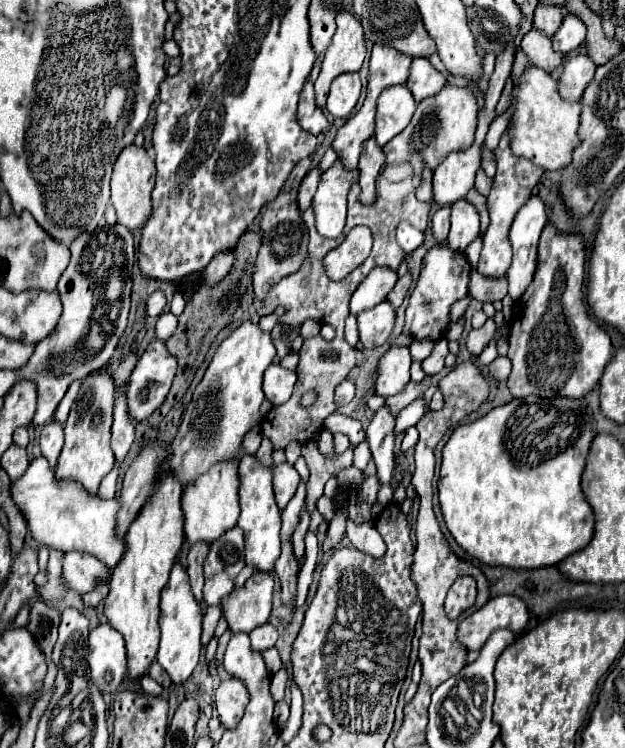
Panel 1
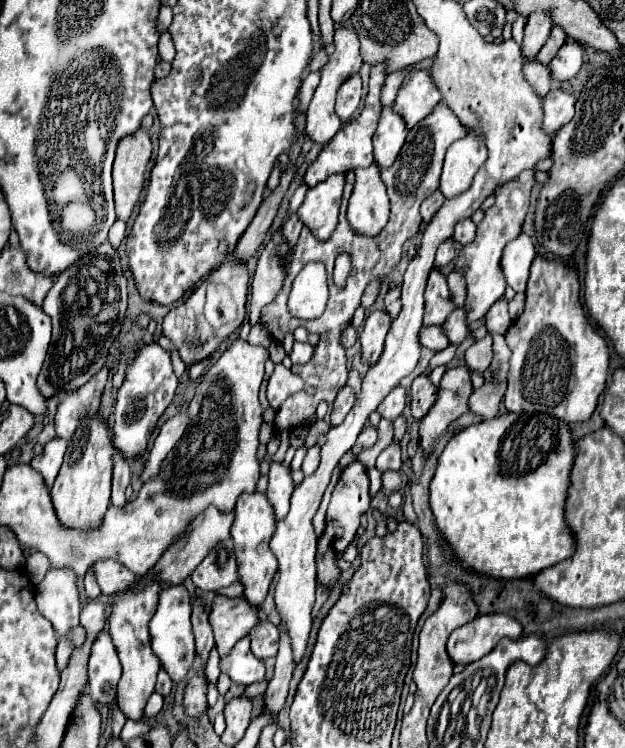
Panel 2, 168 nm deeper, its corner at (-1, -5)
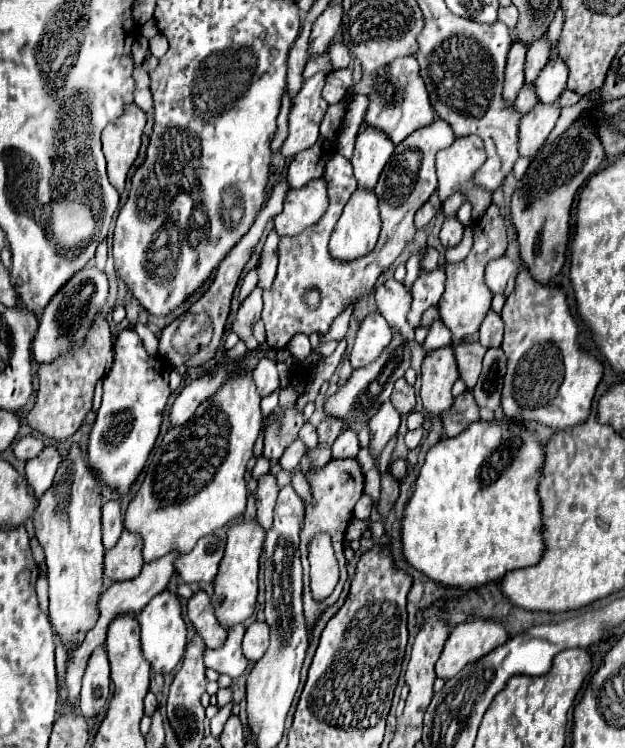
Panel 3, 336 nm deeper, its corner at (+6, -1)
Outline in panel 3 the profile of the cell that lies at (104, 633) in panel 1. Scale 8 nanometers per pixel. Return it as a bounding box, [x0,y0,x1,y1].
[80,648,110,716]

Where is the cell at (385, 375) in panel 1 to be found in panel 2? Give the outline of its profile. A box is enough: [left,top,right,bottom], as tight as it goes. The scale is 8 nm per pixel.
[377,386,407,422]

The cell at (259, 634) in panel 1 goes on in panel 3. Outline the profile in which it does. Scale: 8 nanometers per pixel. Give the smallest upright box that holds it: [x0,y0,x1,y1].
[242,622,270,662]

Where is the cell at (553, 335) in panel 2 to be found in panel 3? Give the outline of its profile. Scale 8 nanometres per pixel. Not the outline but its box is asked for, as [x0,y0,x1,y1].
[502,268,604,430]

